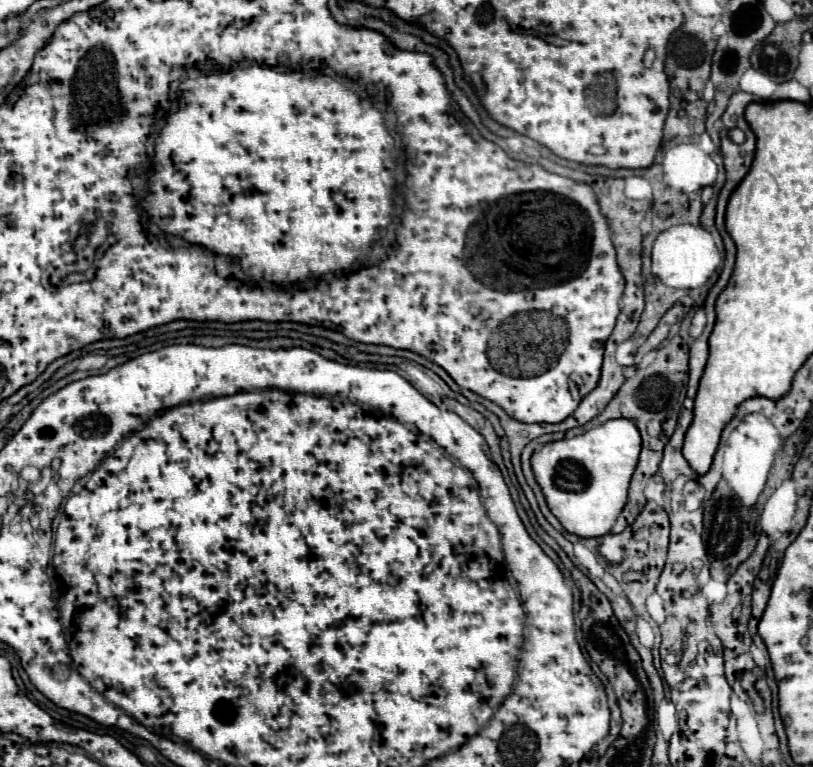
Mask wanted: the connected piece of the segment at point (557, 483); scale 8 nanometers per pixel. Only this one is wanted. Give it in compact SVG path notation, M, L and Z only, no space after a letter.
M608 420L580 436L548 442L532 454L532 470L552 514L580 538L598 538L612 530L628 496L628 484L640 454L640 432L626 420Z

